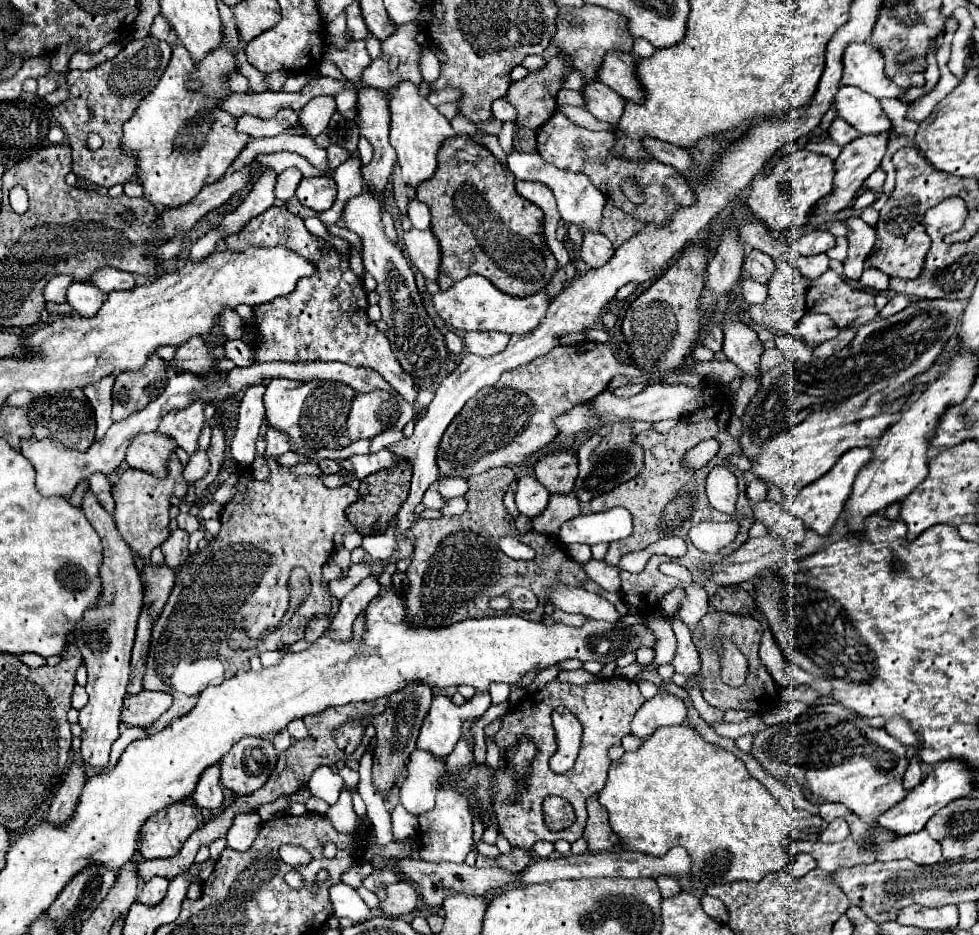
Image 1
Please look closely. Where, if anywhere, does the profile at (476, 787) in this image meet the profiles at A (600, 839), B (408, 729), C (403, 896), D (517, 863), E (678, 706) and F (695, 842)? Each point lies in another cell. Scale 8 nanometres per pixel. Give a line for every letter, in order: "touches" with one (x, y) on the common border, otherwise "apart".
A: touches (587, 812)
B: apart
C: apart
D: touches (522, 848)
E: touches (634, 716)
F: touches (607, 776)

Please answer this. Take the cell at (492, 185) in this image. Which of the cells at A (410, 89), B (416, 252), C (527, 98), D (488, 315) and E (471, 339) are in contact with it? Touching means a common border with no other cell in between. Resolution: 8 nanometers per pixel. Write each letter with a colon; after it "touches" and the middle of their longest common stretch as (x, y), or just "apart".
A: touches (436, 161)
B: touches (440, 251)
C: apart
D: touches (493, 284)
E: apart

